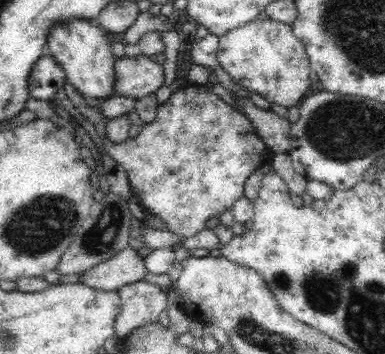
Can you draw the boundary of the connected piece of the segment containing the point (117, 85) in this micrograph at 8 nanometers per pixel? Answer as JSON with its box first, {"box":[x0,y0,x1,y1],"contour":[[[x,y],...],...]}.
{"box":[108,56,162,100],"contour":[[[146,56],[120,58],[114,62],[114,88],[108,100],[114,96],[140,100],[144,96],[152,96],[162,84],[162,64],[156,64]]]}

